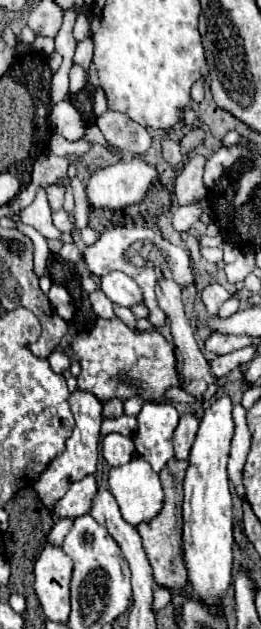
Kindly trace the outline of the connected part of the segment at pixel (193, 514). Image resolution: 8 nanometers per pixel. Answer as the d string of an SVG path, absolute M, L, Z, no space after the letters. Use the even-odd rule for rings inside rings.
M221 396L211 402L205 416L199 422L199 432L189 456L189 468L185 476L185 500L183 500L183 546L185 562L189 570L189 582L195 596L215 610L221 594L231 584L233 570L233 512L231 492L227 480L227 456L233 436L231 400Z

